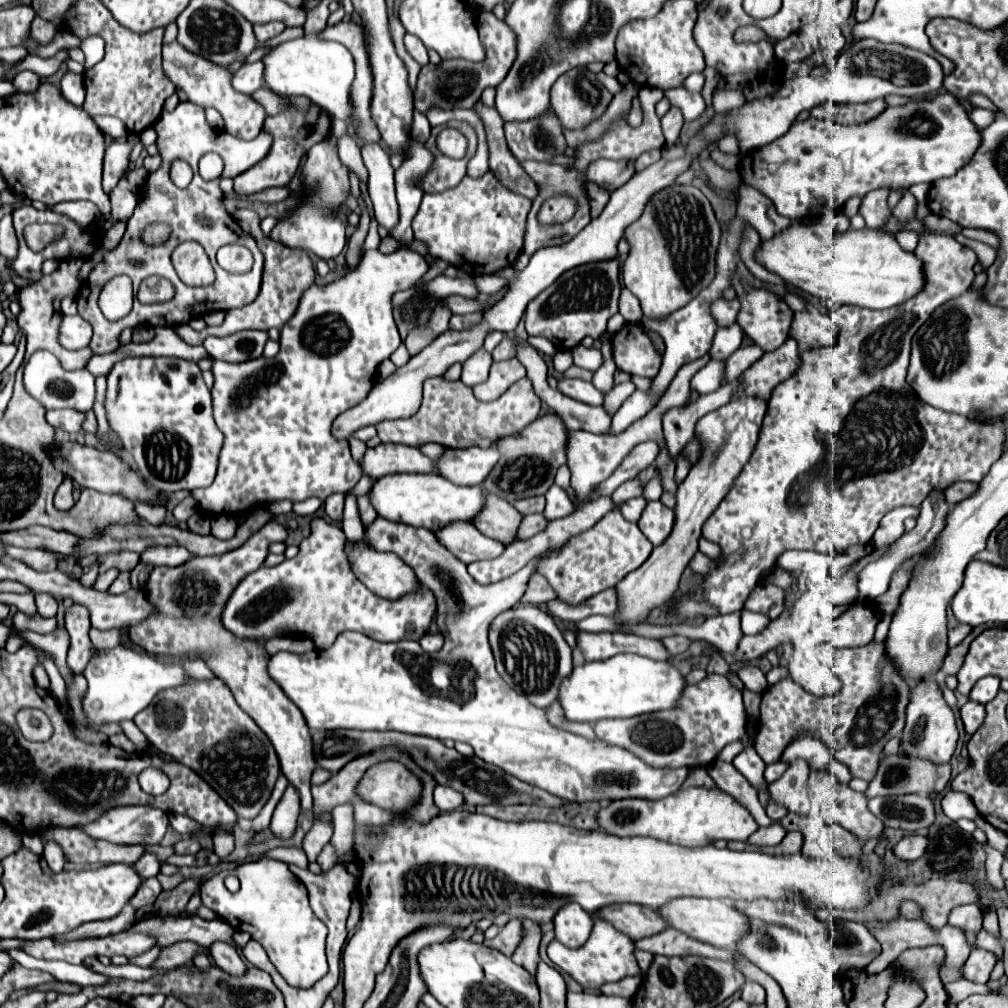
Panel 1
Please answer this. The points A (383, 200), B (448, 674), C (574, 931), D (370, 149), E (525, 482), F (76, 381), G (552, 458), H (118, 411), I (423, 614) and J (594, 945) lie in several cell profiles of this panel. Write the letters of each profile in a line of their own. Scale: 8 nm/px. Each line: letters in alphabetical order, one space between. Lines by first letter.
A D
B
C
E G
F
H
I
J

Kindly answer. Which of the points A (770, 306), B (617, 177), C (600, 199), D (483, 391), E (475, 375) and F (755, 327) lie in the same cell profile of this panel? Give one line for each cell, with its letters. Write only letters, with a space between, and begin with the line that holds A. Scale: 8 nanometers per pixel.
A F
B
C
D
E

